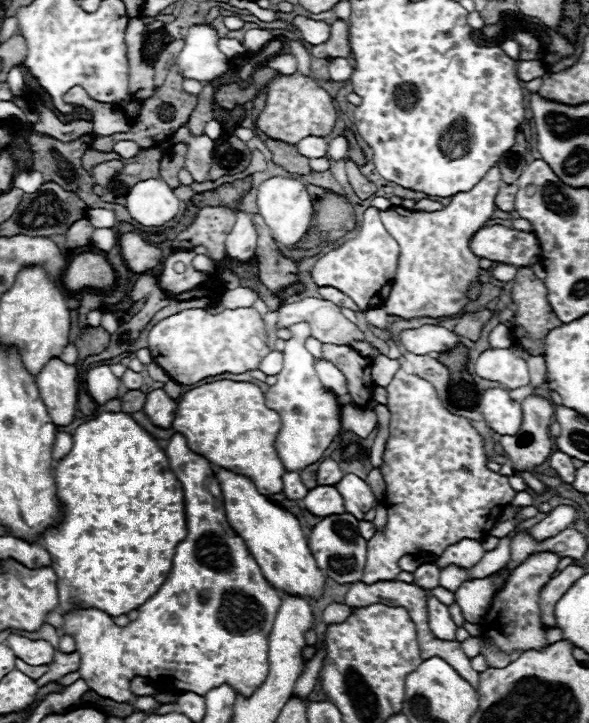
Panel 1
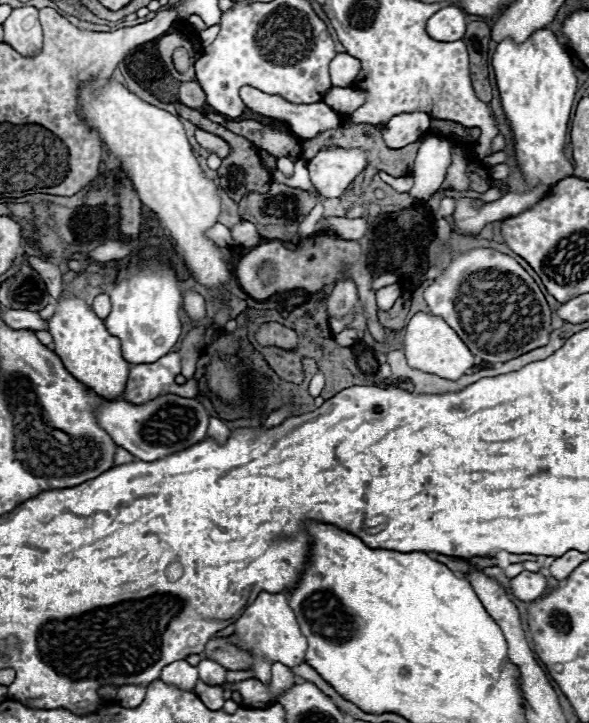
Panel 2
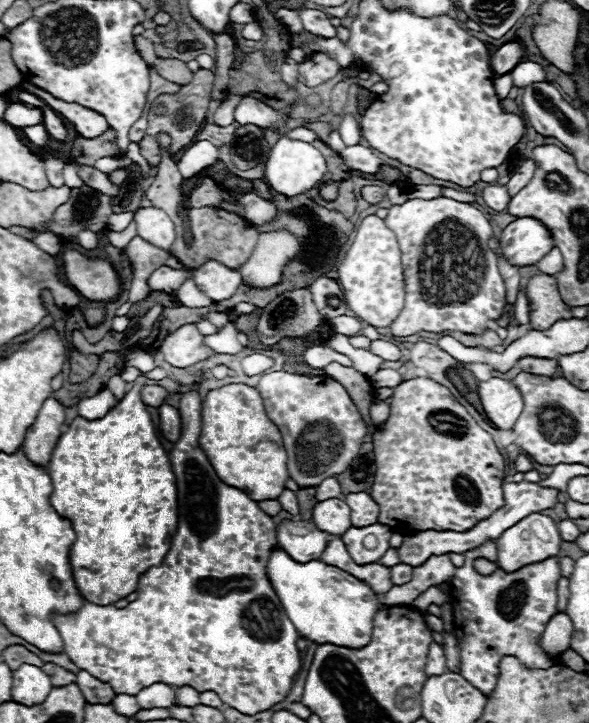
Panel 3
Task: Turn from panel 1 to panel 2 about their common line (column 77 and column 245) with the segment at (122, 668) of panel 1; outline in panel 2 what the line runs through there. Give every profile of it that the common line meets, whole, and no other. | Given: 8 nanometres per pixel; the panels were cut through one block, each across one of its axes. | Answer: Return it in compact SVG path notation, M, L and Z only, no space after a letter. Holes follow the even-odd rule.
M260 592L258 598L244 610L244 614L236 620L236 632L242 640L242 650L246 650L252 658L252 672L260 682L270 682L270 662L282 662L284 666L296 666L304 662L306 652L306 638L302 636L296 616L292 608L288 606L288 600L284 594L270 594ZM266 656L266 658L262 658Z

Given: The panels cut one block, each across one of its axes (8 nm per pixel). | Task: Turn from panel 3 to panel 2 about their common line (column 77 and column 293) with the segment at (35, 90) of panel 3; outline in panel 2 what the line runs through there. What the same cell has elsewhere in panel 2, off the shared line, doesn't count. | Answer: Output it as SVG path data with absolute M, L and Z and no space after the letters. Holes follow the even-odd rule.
M244 86L240 96L248 108L280 124L286 124L288 130L292 130L302 140L312 140L326 130L338 128L342 122L342 116L324 102L294 106L284 98L264 94L252 86Z

